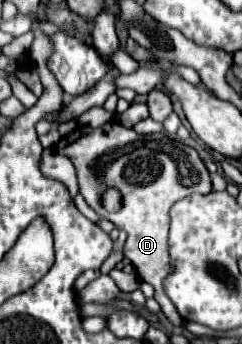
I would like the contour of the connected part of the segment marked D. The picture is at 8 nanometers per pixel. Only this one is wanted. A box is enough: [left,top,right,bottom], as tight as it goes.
[57,120,211,326]

